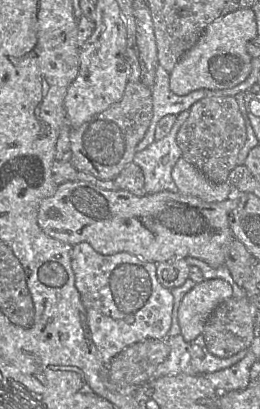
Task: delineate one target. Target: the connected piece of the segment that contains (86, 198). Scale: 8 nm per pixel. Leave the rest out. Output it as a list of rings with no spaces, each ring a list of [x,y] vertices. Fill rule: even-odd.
[[[73,181],[58,185],[55,193],[41,202],[37,222],[48,236],[71,246],[89,243],[102,255],[125,252],[155,264],[193,257],[218,268],[224,265],[235,239],[229,216],[237,205],[236,193],[224,201],[207,202],[177,191],[136,196]]]

